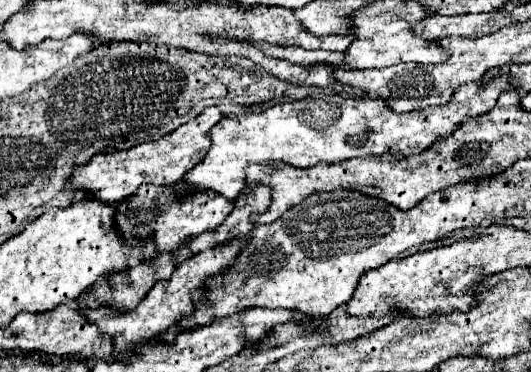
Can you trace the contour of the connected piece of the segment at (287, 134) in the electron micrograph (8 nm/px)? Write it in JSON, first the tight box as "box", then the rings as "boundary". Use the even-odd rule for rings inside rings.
{"box":[184,77,514,199],"boundary":[[[506,77],[494,79],[482,91],[478,89],[478,83],[470,83],[470,85],[458,87],[448,103],[438,105],[438,107],[426,107],[420,111],[410,111],[410,113],[392,113],[388,107],[384,107],[384,111],[382,111],[380,105],[386,105],[386,103],[382,103],[382,99],[374,101],[372,97],[342,97],[338,93],[332,93],[332,95],[312,95],[312,97],[306,97],[300,101],[280,103],[280,105],[274,105],[274,107],[262,111],[262,113],[246,113],[240,117],[230,117],[230,119],[224,117],[218,125],[212,127],[210,151],[200,161],[200,165],[192,167],[184,175],[184,179],[190,181],[192,185],[196,185],[198,189],[210,189],[210,191],[224,195],[226,199],[236,199],[238,193],[246,185],[244,183],[246,173],[240,173],[240,171],[244,171],[248,163],[284,161],[294,167],[314,167],[318,163],[340,163],[340,161],[364,157],[364,155],[380,157],[388,151],[394,153],[396,157],[410,157],[410,155],[416,155],[418,151],[424,151],[426,147],[430,147],[430,143],[434,143],[434,139],[450,135],[450,131],[454,131],[454,127],[458,123],[462,123],[462,119],[478,117],[478,115],[490,111],[494,107],[496,99],[500,97],[500,93],[510,91],[510,89],[514,89],[514,87],[508,85]]]}

